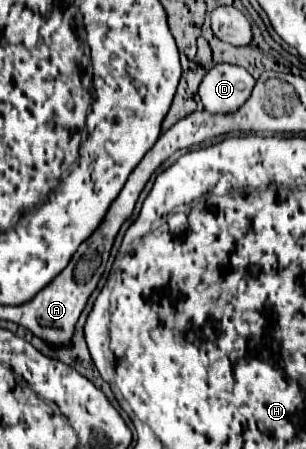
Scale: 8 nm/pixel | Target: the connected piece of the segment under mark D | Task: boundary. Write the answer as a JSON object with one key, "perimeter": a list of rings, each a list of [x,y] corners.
{"perimeter":[[[218,63],[202,79],[198,93],[206,111],[232,113],[250,97],[254,83],[244,67]]]}

